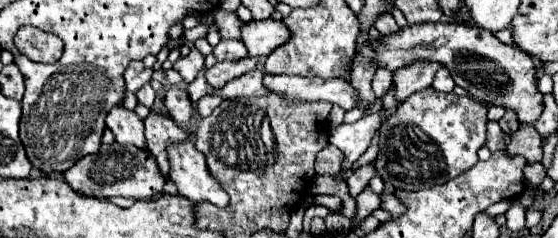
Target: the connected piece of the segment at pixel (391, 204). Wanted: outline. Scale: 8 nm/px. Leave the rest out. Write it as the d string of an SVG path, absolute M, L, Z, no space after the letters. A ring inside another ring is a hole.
M383 194L381 196L381 208L391 212L393 216L401 216L405 212L405 206L393 194Z

